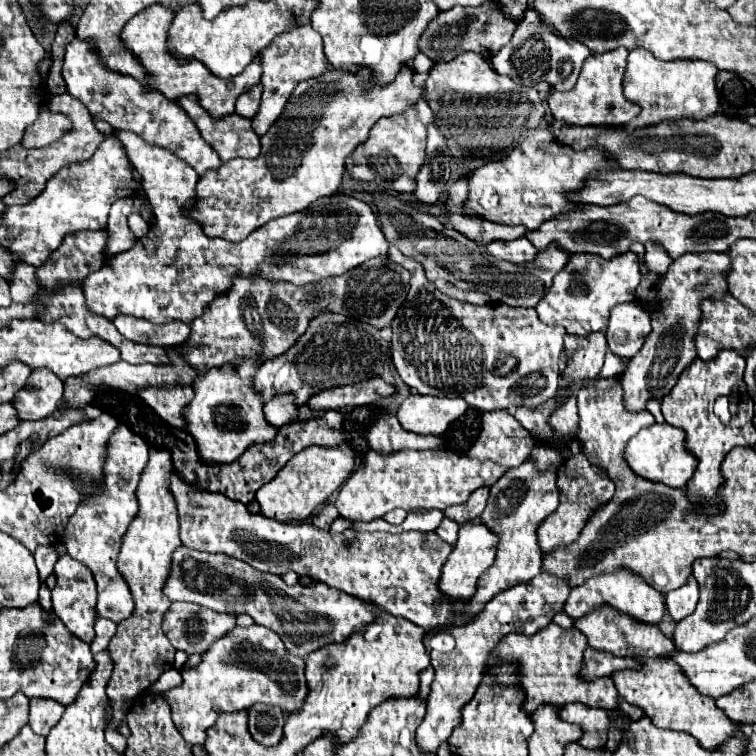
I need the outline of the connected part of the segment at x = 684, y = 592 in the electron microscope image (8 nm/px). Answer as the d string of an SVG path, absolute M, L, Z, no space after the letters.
M690 576L684 586L668 592L666 596L666 608L674 622L692 614L696 608L696 602L698 602L698 584L694 576Z

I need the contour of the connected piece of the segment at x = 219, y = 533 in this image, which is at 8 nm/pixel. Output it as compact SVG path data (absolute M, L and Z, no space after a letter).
M172 474L170 488L180 516L180 540L188 548L222 552L248 562L256 570L280 576L294 570L298 576L310 576L330 588L338 588L362 600L372 600L384 610L418 624L426 632L446 628L446 624L452 622L456 612L454 602L438 588L442 566L452 546L436 532L358 534L352 548L348 548L342 534L332 536L310 522L282 524L262 514L252 514L242 502L230 500L224 494L192 488L176 474Z

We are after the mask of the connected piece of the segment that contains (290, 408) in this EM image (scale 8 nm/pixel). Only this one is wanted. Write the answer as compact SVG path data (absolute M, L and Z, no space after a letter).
M292 392L276 394L264 404L266 420L270 424L278 424L278 428L292 422L292 420L298 420L298 410L300 408L296 406L296 396Z

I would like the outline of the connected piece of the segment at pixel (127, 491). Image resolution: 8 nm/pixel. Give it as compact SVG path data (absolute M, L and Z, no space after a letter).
M120 424L110 438L108 458L104 466L106 478L104 484L98 488L80 486L80 490L84 492L84 500L76 510L76 514L72 516L72 520L68 522L66 534L62 538L68 548L68 556L88 566L94 574L94 580L98 584L98 604L96 604L98 616L108 618L116 624L120 620L126 620L134 610L128 584L120 576L120 572L116 572L116 552L120 548L124 532L128 530L128 524L136 516L134 490L138 486L140 472L144 470L146 462L148 462L148 444L138 434L134 434L126 424Z

